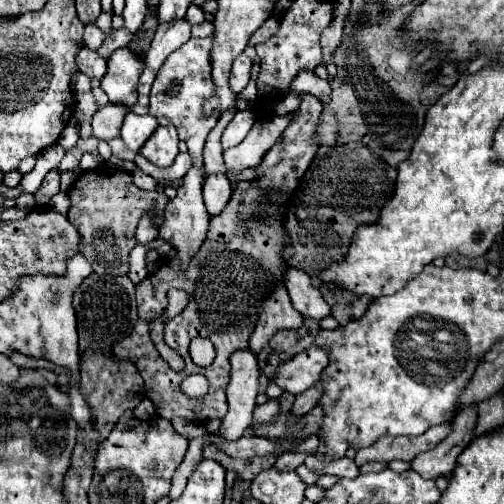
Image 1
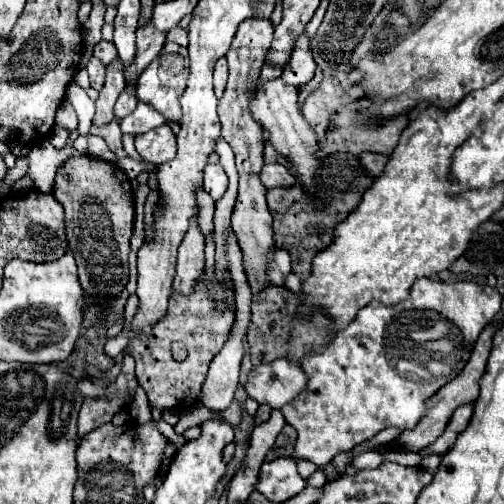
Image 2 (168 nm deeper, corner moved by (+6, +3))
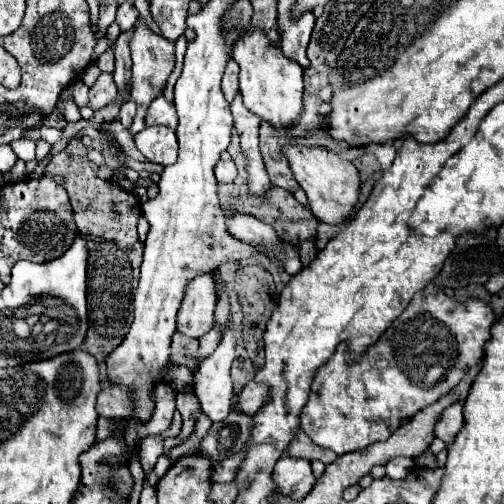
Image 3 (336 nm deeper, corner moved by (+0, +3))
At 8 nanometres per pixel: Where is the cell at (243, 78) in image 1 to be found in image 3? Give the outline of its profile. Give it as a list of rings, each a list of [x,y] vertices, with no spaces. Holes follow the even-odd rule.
[[[230,60],[226,66],[224,78],[222,78],[222,92],[228,102],[232,102],[232,98],[238,92],[238,64],[234,60]]]

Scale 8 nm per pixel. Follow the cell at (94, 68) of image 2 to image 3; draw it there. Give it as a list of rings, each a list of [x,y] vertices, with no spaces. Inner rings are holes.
[[[102,72],[96,84],[90,88],[90,108],[100,110],[110,102],[114,102],[114,98],[116,98],[116,84],[112,80],[112,74]]]

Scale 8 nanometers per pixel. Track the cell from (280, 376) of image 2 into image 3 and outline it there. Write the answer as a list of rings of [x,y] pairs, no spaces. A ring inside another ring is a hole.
[[[252,378],[252,380],[244,386],[242,394],[238,396],[238,406],[240,406],[240,410],[246,412],[246,414],[256,414],[256,412],[268,402],[268,398],[270,398],[268,386],[266,386],[266,384],[260,384],[258,380]]]

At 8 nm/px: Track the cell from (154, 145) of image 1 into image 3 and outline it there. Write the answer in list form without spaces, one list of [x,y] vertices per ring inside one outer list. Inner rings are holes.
[[[150,126],[134,136],[136,148],[150,160],[162,166],[174,164],[178,158],[176,132],[168,126]]]

